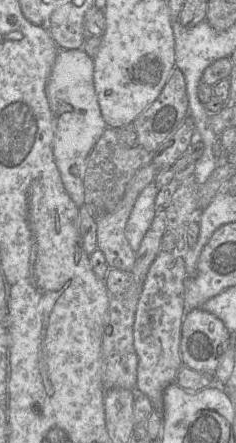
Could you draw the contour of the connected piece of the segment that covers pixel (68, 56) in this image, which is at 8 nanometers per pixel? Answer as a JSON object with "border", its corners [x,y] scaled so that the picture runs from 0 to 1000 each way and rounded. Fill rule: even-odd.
{"border":[[[258,111],[195,190],[195,214],[229,269],[229,363],[280,433],[331,470],[360,460],[352,404],[369,354],[453,289],[403,208],[394,165],[394,133],[360,115]],[[305,372],[335,379],[335,397],[292,388]]]}

